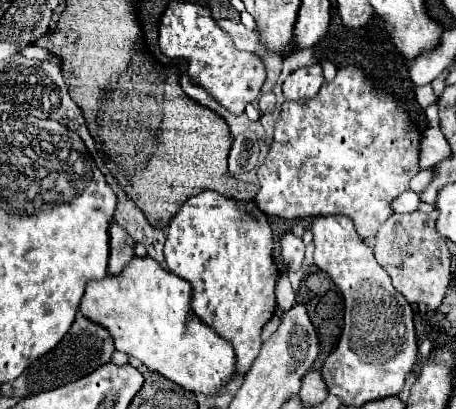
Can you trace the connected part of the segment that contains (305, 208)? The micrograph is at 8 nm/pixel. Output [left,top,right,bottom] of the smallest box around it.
[257,66,421,240]

